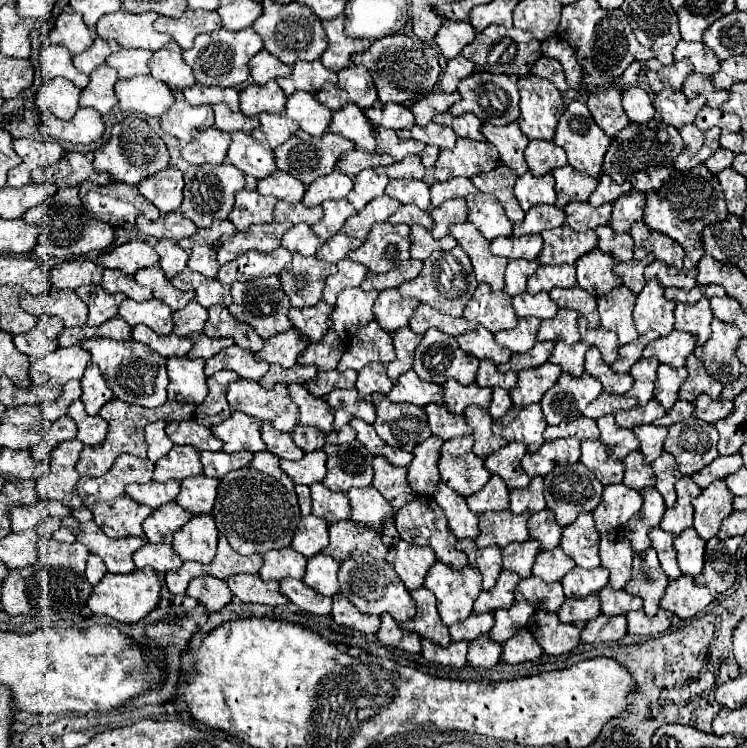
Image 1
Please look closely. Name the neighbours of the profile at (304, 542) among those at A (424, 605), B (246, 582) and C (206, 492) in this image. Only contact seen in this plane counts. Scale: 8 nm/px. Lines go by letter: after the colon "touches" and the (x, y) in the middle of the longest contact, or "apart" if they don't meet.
A: apart
B: apart
C: apart

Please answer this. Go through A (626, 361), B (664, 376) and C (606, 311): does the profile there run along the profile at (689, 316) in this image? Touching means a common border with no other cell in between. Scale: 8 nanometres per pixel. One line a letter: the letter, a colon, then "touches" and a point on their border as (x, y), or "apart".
A: apart
B: apart
C: apart

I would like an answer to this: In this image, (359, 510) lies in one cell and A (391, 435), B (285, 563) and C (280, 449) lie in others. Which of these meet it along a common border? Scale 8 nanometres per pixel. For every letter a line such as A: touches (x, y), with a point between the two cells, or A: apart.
A: apart
B: apart
C: apart

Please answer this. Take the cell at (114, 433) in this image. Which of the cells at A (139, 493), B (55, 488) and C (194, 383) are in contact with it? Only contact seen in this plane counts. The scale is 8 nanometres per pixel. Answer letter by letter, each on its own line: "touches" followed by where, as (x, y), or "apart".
A: apart
B: touches (76, 462)
C: touches (181, 401)

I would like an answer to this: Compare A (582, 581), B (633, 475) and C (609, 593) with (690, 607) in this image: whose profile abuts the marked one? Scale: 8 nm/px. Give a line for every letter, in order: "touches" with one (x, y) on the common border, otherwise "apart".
A: apart
B: apart
C: apart

